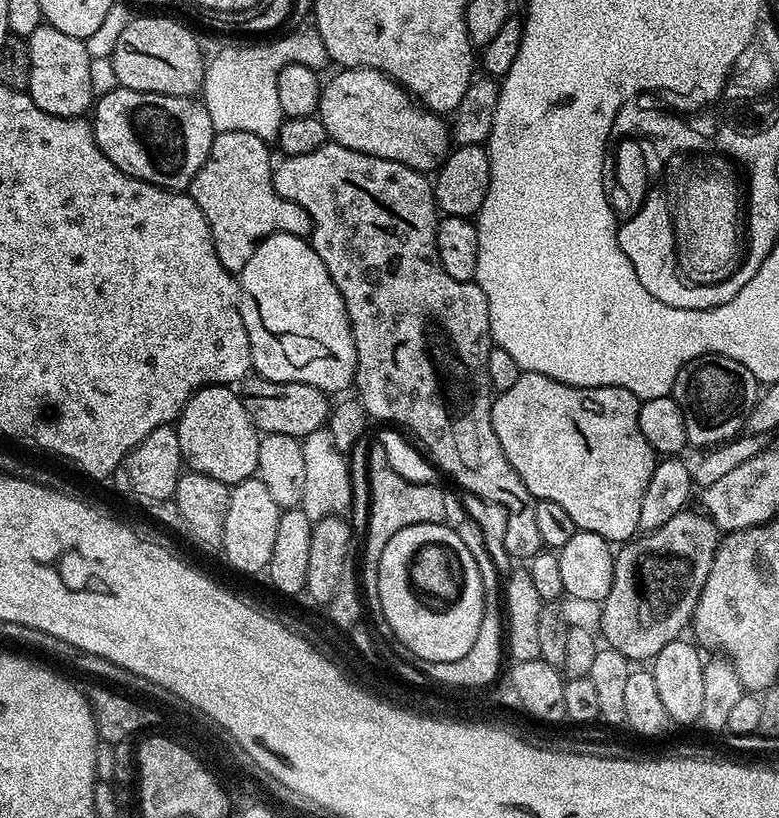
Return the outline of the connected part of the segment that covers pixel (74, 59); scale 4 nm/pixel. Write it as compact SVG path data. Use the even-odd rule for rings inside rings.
M46 22L26 39L31 56L31 72L26 91L32 101L46 110L46 114L65 118L83 117L94 104L94 93L90 86L93 59L88 56L85 41L70 38L70 34L62 34L62 30L54 30L54 26Z

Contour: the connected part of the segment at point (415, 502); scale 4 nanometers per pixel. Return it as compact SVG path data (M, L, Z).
M373 443L368 451L368 484L369 484L369 506L368 506L368 532L362 540L364 545L364 569L359 569L358 580L362 585L362 600L372 610L379 609L380 599L378 598L378 562L382 558L382 550L398 530L406 530L406 526L418 526L419 524L442 524L445 523L445 489L439 488L439 483L419 484L418 482L407 481L402 478L387 462L386 451L380 444Z

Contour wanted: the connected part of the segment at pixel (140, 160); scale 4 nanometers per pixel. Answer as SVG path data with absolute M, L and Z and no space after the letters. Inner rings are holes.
M119 86L113 87L112 91L95 101L90 123L96 145L102 150L102 154L106 154L106 158L110 158L110 162L114 162L114 166L118 166L118 170L122 170L127 176L169 190L187 189L194 174L198 174L198 170L210 155L214 135L210 116L199 99L191 96L139 92Z

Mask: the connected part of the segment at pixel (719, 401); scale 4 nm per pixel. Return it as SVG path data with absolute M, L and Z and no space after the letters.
M699 356L678 370L671 396L682 410L689 445L719 446L744 432L744 419L756 405L757 395L758 381L742 362L725 356Z

